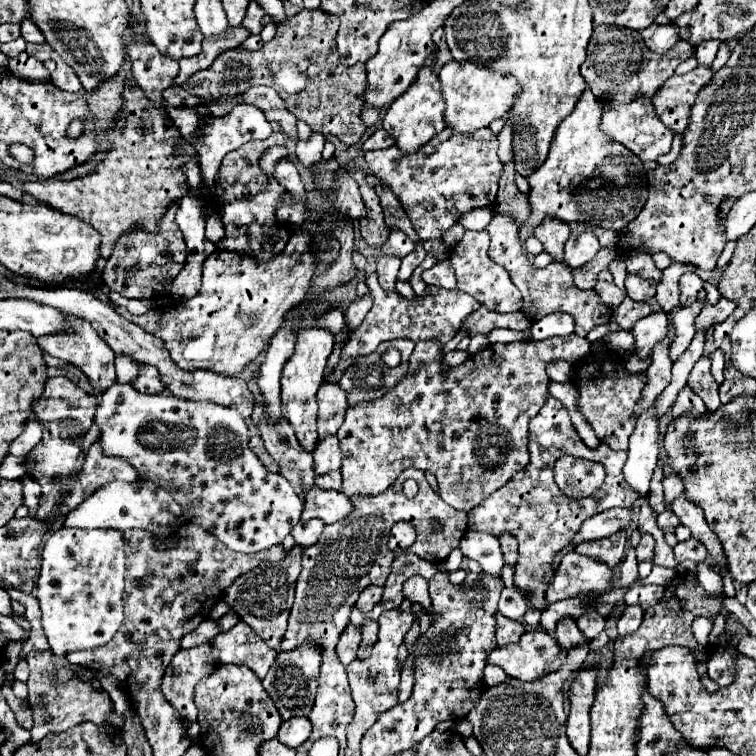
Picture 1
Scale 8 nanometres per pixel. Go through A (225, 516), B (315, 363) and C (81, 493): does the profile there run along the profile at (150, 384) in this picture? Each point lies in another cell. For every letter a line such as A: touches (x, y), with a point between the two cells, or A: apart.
A: touches (144, 392)
B: apart
C: apart

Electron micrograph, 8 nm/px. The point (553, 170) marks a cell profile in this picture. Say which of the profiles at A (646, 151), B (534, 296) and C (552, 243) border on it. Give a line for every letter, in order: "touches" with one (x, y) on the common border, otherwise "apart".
A: touches (613, 139)
B: touches (519, 237)
C: touches (552, 217)

